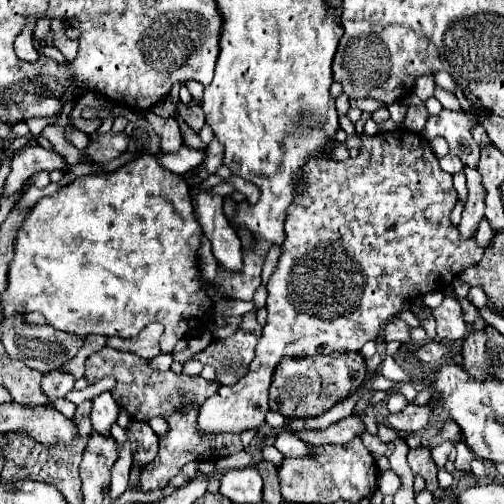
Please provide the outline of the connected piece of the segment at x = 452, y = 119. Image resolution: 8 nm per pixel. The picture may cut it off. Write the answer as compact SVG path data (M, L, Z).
M443 109L439 115L429 117L423 135L427 139L443 137L449 143L453 155L460 157L466 166L476 168L480 158L480 147L469 133L469 125L473 125L473 121L477 121L475 113Z

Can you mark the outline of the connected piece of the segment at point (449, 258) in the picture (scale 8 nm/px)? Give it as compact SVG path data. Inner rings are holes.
M395 129L395 131L385 131L385 133L377 133L377 135L365 135L361 133L361 149L359 155L355 159L347 159L347 161L333 161L327 157L315 157L309 159L303 167L301 173L297 177L297 181L293 181L297 195L293 195L293 203L287 209L287 221L285 221L285 245L281 247L281 255L279 255L279 263L267 283L267 323L263 327L263 335L257 343L255 349L255 359L249 365L249 373L245 377L241 377L241 381L237 381L233 387L225 387L221 385L215 395L211 395L199 409L199 429L201 431L211 431L211 433L241 433L245 429L259 429L265 423L265 415L269 411L269 403L267 403L267 393L269 393L269 385L273 379L273 373L277 369L277 365L281 363L281 359L289 357L289 359L297 359L297 357L315 357L321 353L349 353L349 351L361 351L361 347L371 341L377 339L379 331L383 329L383 325L395 317L399 311L403 311L403 305L407 307L415 297L431 293L431 291L443 291L445 287L449 287L453 283L453 279L457 275L461 275L461 271L465 271L465 267L473 267L479 265L481 257L483 257L483 249L475 243L475 237L471 237L469 241L461 241L457 227L449 221L449 213L455 205L455 189L453 189L453 177L449 173L445 173L439 167L437 157L433 155L433 149L429 145L429 141L421 135L421 133L413 133L413 131L405 131L405 129Z

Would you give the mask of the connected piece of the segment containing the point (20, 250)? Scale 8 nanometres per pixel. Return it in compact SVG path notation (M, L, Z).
M143 155L113 173L79 177L53 197L43 197L19 229L15 257L9 269L9 287L1 295L3 315L11 317L13 313L39 311L57 329L89 329L89 335L121 339L135 337L149 323L161 323L165 327L161 353L171 353L179 339L199 327L199 309L201 317L205 313L205 307L199 305L205 305L205 295L211 307L217 299L253 299L255 289L261 285L263 261L273 247L273 243L255 237L255 243L243 249L241 273L229 273L229 269L219 265L217 277L207 287L197 267L199 245L201 225L195 221L191 209L189 185L181 175L161 167L155 155Z

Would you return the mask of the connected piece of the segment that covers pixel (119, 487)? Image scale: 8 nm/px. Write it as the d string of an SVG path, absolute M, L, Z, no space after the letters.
M129 441L123 443L123 449L119 451L119 459L115 461L113 469L111 469L111 499L115 501L125 489L127 489L127 481L129 481L129 471L133 465L133 455L131 455L131 445Z

